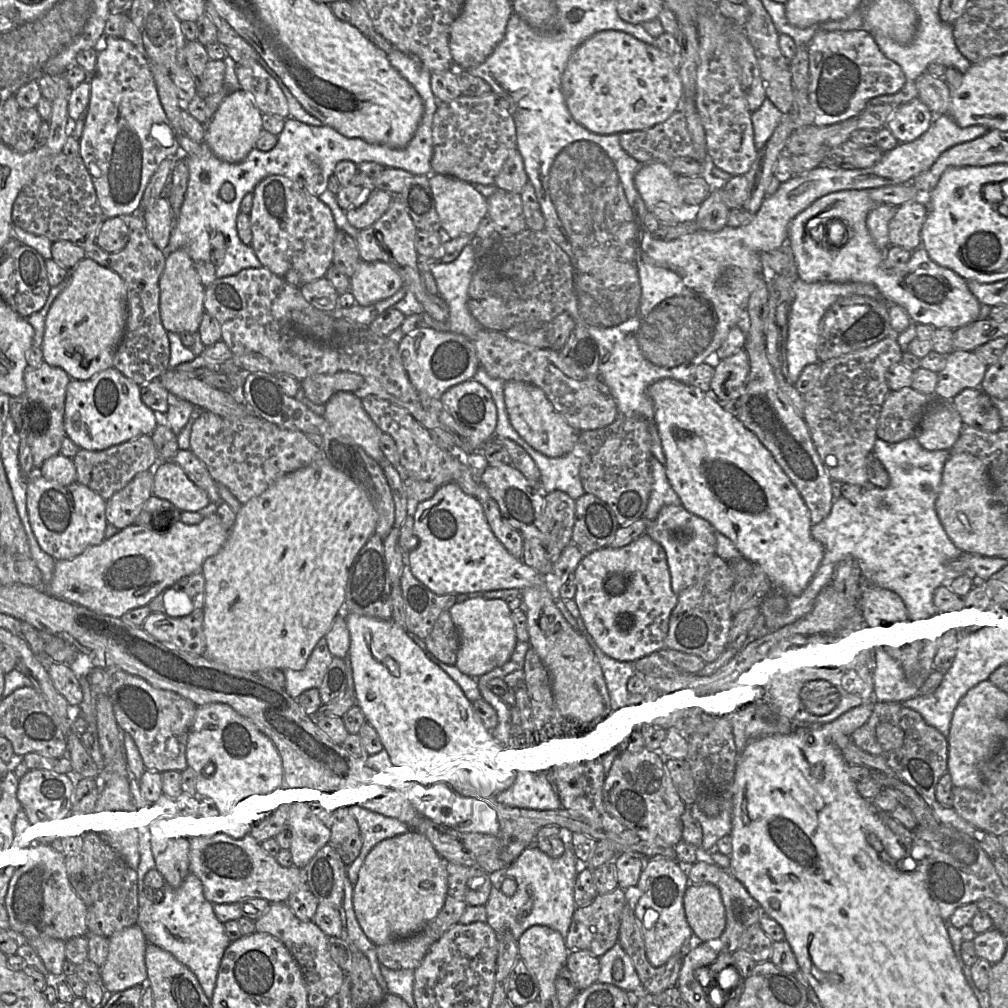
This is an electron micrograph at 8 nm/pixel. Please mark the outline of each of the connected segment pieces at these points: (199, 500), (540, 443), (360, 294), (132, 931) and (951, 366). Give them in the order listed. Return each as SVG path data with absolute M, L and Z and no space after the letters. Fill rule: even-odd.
M165 460L154 468L152 495L169 501L180 511L206 512L212 507L207 493L196 486L173 460Z
M521 381L505 382L504 402L512 427L536 451L549 458L558 458L574 448L579 438L579 432L556 412L540 388Z
M363 262L350 278L355 303L369 306L394 295L404 286L401 276L387 263Z
M135 924L109 938L109 952L100 968L101 983L112 993L147 983L145 952L148 941Z
M954 350L946 356L947 362L943 370L938 372L934 398L944 401L952 401L954 397L964 389L980 388L988 366L973 352Z

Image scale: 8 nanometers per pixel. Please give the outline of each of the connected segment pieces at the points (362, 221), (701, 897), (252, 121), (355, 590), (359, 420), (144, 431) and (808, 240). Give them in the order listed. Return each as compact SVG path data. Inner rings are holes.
M376 189L360 206L346 211L347 220L359 230L368 228L389 209L394 197L387 191Z
M710 883L689 884L683 906L696 938L707 943L714 943L720 938L726 925L726 912L717 886Z
M243 90L229 93L206 124L204 142L212 153L228 163L243 161L255 148L262 127L262 113L251 96Z
M373 534L360 550L350 568L343 612L381 620L392 620L391 587L383 540L378 535Z
M337 392L325 403L323 416L340 434L353 440L377 463L387 460L379 442L381 430L353 392Z
M112 367L89 380L71 380L67 386L64 429L80 449L101 451L142 435L151 435L157 416L141 400L140 385Z
M904 183L875 189L843 190L827 194L814 201L790 222L788 228L787 245L794 256L798 278L806 283L859 282L873 284L883 295L887 303L895 303L903 307L909 314L912 322L916 324L921 323L931 325L935 328L950 328L955 330L978 320L981 303L969 290L967 281L951 269L940 266L932 261L926 249L922 246L912 251L911 257L906 263L898 264L892 268L885 267L885 251L880 250L875 245L867 228L867 215L872 209L881 204L899 207L915 199L916 190L912 185ZM831 219L839 220L845 227L845 231L840 229L840 233L844 234L840 240L833 240L830 230L827 230L826 224ZM820 225L823 225L823 228L825 228L824 244L815 241L808 232L808 228L810 228L811 232L820 233Z

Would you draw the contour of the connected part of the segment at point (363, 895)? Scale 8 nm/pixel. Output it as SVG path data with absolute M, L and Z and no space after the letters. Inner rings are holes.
M416 830L378 842L367 854L353 889L356 918L376 946L420 932L442 909L448 890L447 860Z

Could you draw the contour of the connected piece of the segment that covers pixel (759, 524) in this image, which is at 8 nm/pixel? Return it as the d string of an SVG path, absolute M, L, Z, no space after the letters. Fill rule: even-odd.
M666 378L651 384L647 394L654 406L654 420L666 459L666 476L682 506L731 540L744 558L762 568L775 590L789 597L800 596L811 583L824 550L811 534L809 509L773 455L711 393Z

